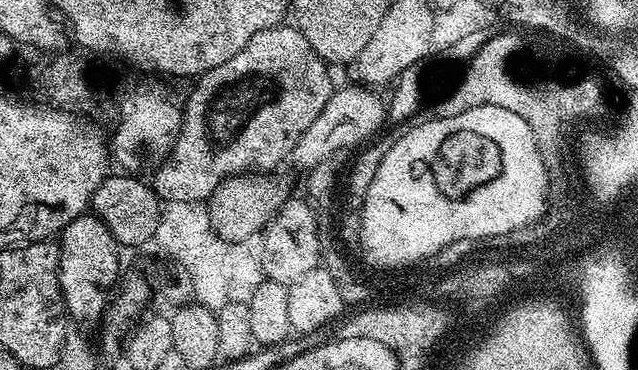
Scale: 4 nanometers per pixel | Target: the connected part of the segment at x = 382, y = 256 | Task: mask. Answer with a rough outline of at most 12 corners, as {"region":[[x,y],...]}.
{"region":[[498,105],[409,126],[370,189],[372,263],[544,214]]}

